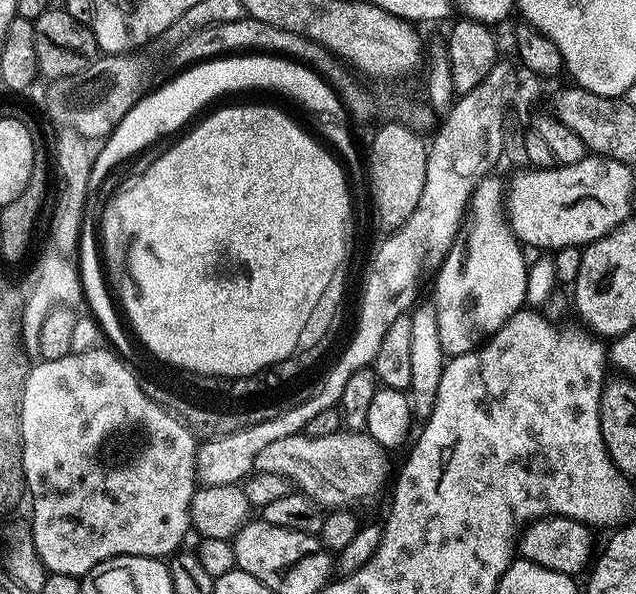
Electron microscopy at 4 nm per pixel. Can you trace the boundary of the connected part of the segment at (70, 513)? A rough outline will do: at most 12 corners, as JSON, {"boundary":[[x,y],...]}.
{"boundary":[[111,349],[18,405],[49,574],[190,534],[198,441]]}

